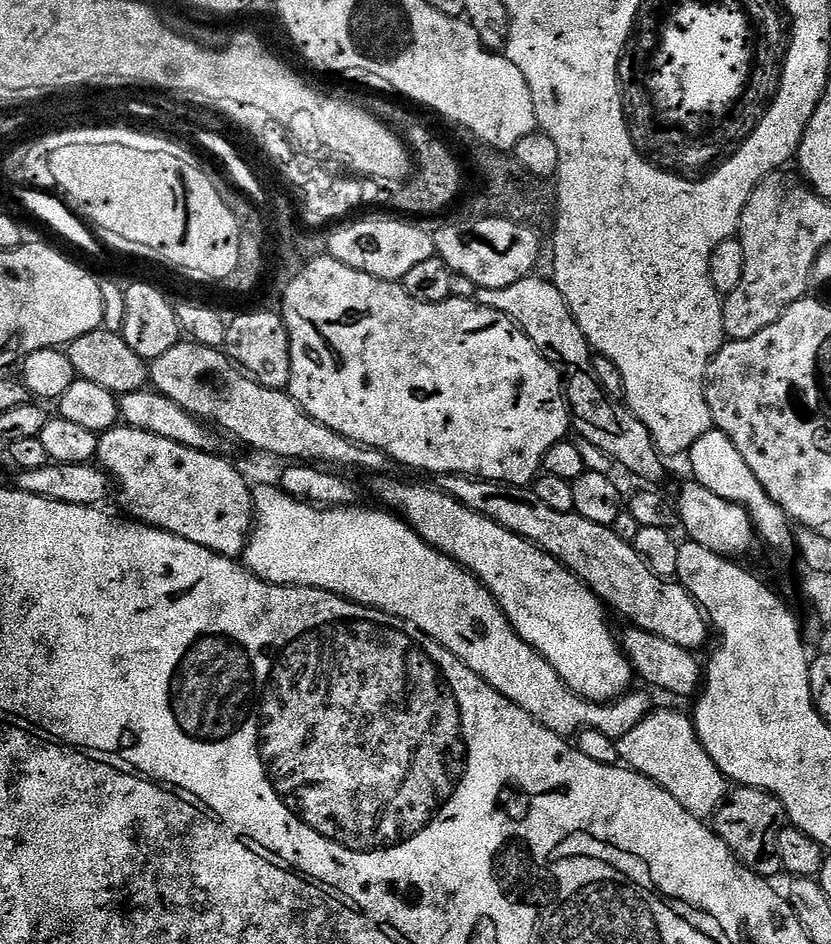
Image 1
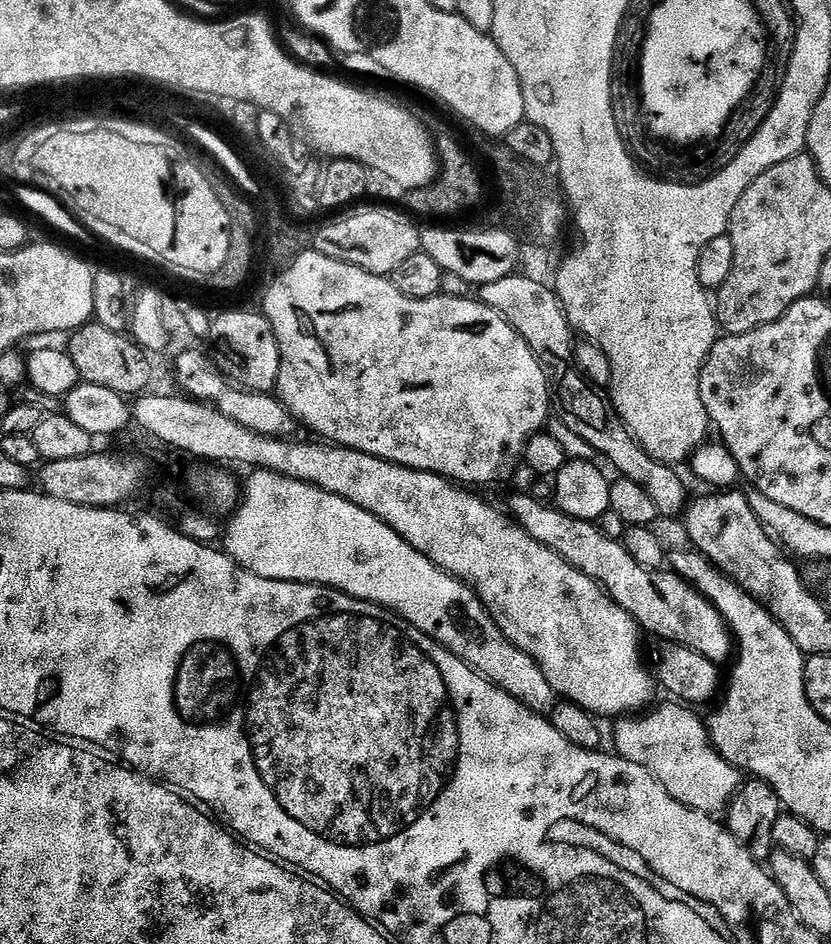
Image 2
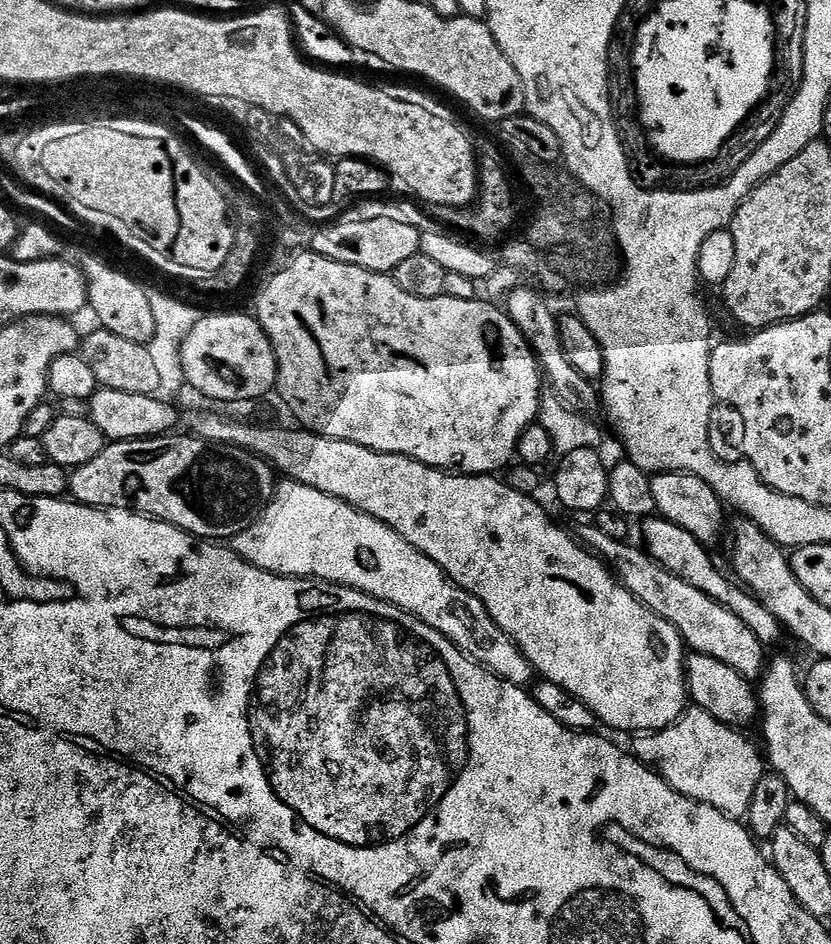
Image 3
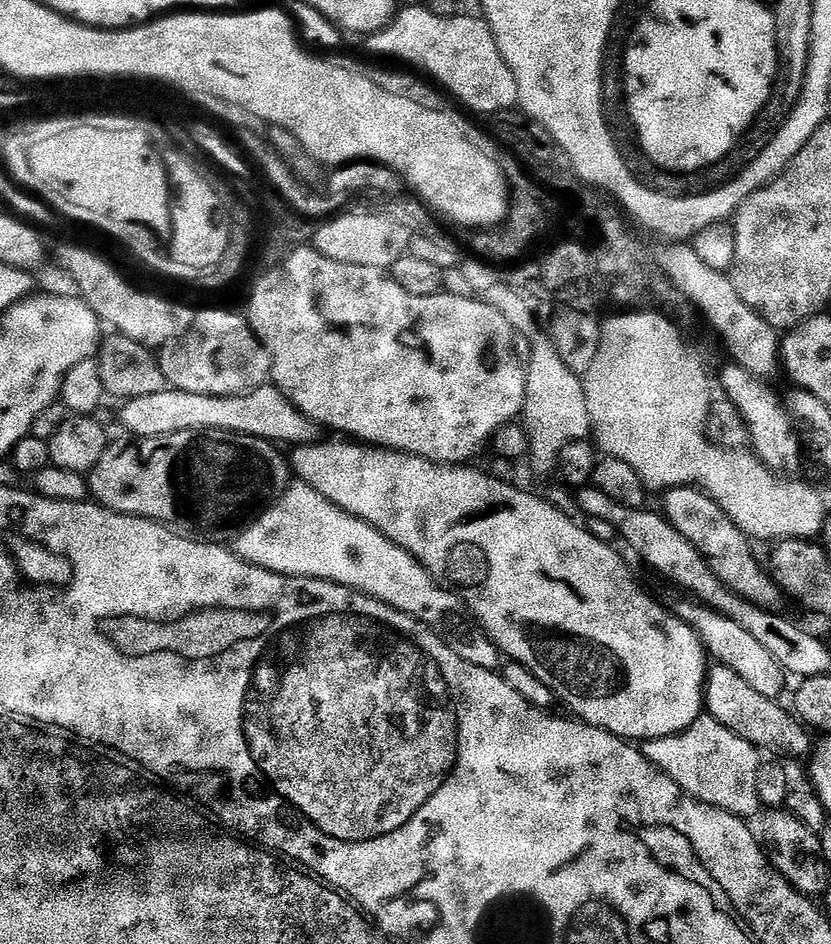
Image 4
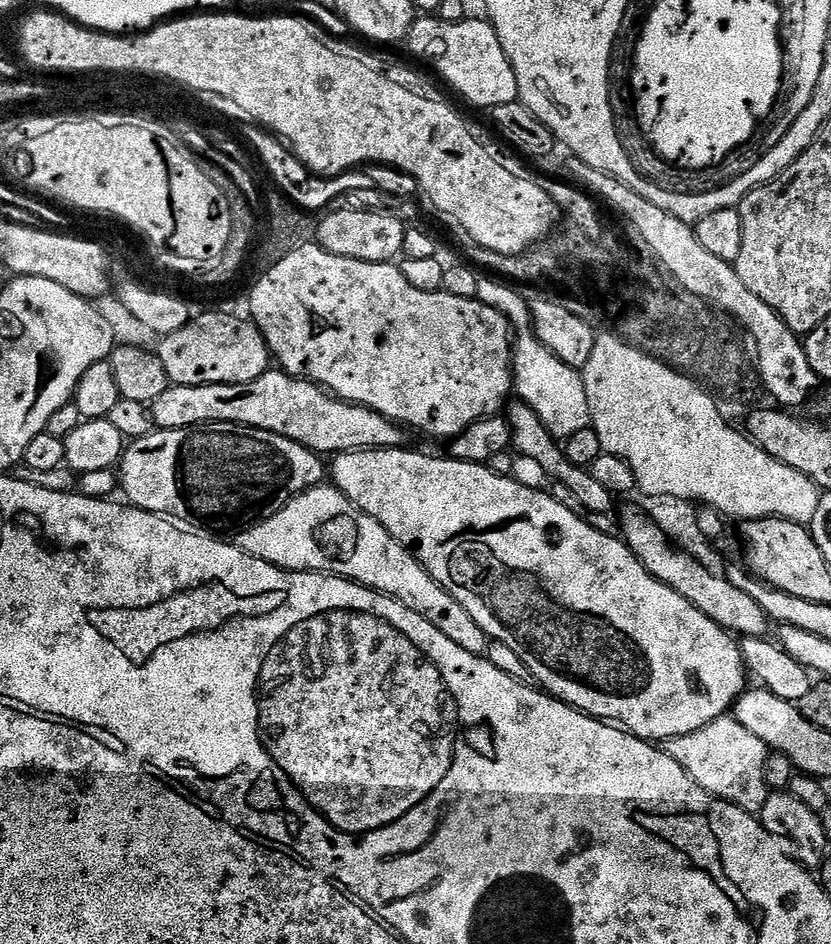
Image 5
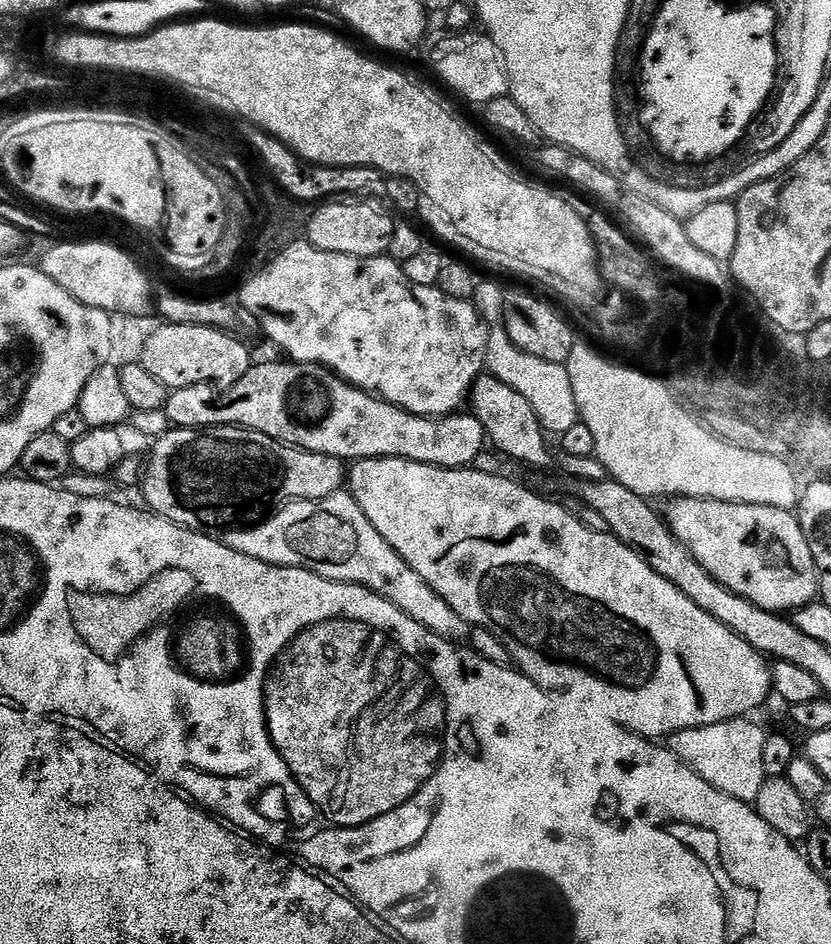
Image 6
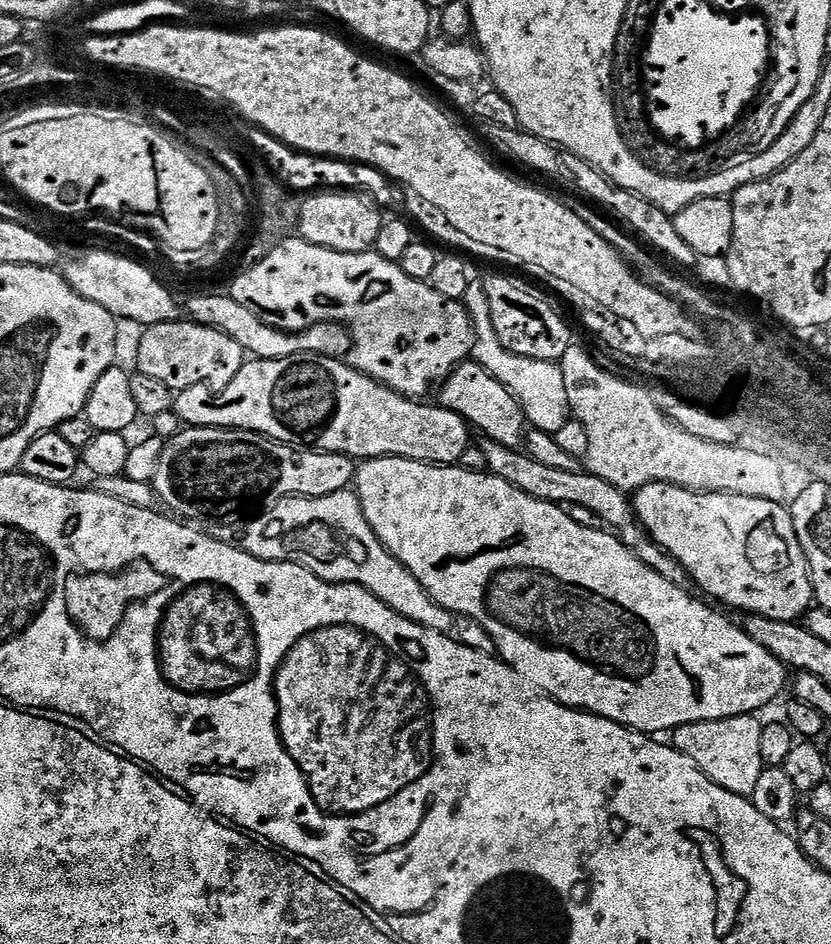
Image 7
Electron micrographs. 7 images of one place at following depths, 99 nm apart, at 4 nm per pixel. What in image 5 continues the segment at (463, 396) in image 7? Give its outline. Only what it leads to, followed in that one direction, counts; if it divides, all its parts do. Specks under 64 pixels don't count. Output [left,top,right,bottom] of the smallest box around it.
[506,402,614,513]

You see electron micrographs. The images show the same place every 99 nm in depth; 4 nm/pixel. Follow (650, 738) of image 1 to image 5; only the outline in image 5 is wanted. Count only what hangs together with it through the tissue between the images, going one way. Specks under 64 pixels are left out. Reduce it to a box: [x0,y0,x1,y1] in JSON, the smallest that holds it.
[662,715,770,814]

